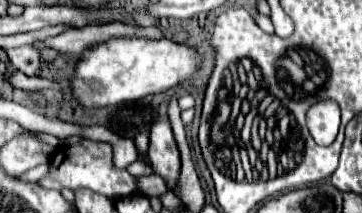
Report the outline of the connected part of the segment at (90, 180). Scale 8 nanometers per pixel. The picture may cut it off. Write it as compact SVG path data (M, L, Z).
M83 139L83 143L69 145L57 149L57 153L51 159L51 171L45 179L39 181L47 189L81 189L87 187L91 191L97 191L105 197L129 197L135 191L135 177L129 175L125 169L113 167L113 149L107 143L97 143Z

